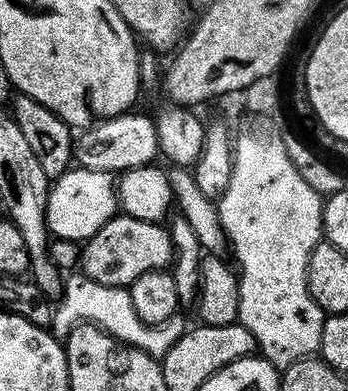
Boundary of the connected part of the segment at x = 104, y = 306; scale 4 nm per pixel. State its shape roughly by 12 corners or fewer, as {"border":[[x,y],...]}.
{"border":[[66,276],[60,313],[156,357],[189,327],[141,321],[128,288]]}

